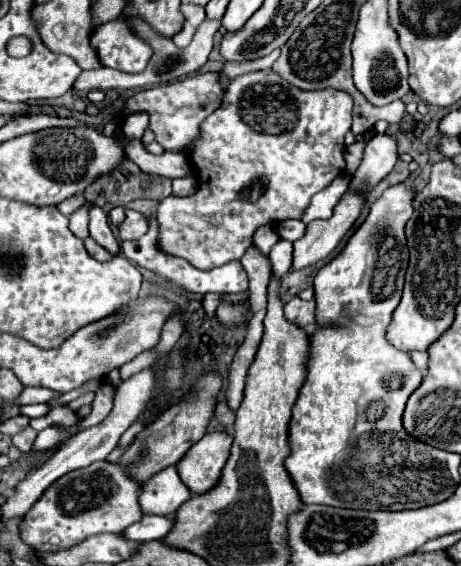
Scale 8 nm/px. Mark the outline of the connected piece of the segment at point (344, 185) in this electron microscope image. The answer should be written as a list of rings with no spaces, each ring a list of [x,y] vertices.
[[[342,173],[326,189],[322,189],[318,195],[314,195],[314,199],[310,201],[310,205],[306,207],[306,211],[302,215],[302,221],[308,225],[310,221],[316,221],[316,219],[330,219],[336,203],[348,191],[350,179],[352,179],[350,173]]]

